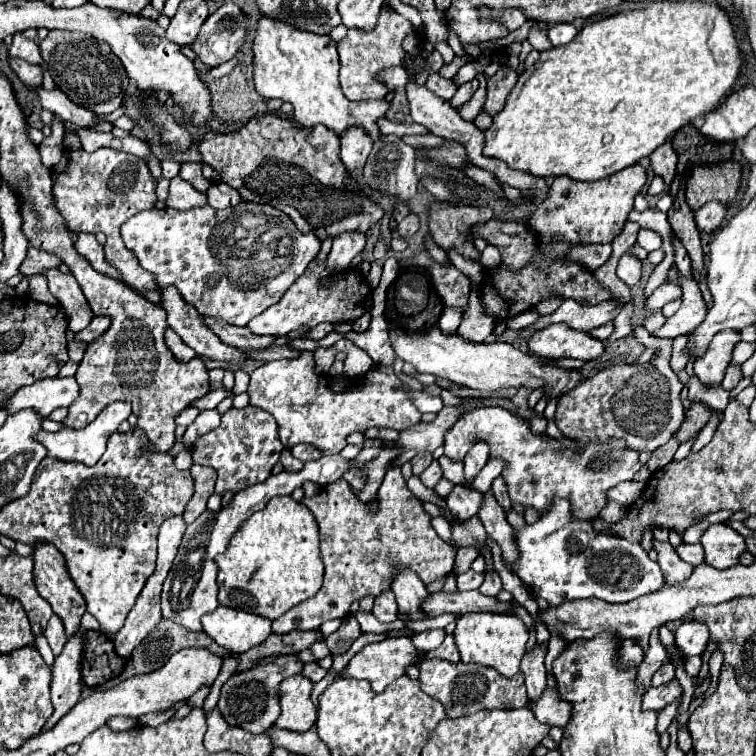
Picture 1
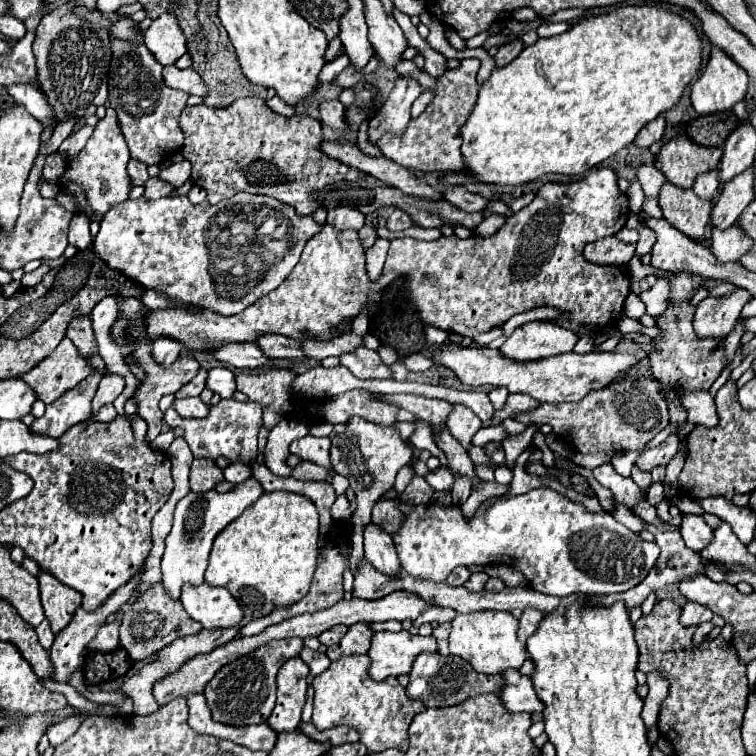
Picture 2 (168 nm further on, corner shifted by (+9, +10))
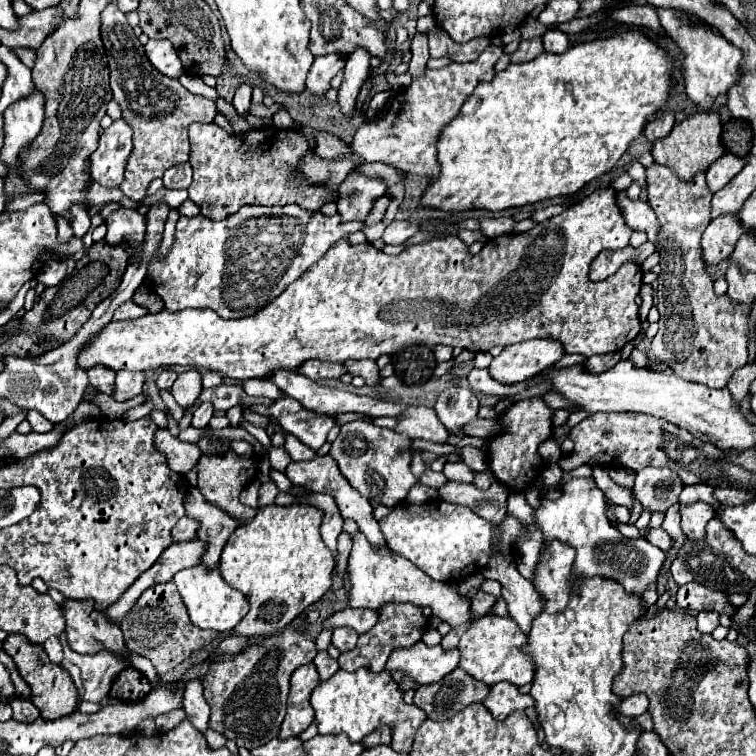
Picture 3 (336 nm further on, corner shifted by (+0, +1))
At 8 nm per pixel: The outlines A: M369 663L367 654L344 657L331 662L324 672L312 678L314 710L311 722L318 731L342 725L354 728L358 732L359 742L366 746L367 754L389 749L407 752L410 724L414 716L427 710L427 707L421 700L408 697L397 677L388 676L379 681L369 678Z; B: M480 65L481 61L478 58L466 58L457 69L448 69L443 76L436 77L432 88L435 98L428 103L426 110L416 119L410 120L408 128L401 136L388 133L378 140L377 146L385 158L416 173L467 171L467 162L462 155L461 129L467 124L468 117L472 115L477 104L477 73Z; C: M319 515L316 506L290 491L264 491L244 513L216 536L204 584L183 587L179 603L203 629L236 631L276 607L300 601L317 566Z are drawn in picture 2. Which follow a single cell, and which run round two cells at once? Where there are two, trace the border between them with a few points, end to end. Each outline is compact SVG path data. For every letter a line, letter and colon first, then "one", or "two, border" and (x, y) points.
A: one
B: one
C: two, border (205, 580), (208, 584), (222, 586), (230, 594), (238, 603), (244, 622)

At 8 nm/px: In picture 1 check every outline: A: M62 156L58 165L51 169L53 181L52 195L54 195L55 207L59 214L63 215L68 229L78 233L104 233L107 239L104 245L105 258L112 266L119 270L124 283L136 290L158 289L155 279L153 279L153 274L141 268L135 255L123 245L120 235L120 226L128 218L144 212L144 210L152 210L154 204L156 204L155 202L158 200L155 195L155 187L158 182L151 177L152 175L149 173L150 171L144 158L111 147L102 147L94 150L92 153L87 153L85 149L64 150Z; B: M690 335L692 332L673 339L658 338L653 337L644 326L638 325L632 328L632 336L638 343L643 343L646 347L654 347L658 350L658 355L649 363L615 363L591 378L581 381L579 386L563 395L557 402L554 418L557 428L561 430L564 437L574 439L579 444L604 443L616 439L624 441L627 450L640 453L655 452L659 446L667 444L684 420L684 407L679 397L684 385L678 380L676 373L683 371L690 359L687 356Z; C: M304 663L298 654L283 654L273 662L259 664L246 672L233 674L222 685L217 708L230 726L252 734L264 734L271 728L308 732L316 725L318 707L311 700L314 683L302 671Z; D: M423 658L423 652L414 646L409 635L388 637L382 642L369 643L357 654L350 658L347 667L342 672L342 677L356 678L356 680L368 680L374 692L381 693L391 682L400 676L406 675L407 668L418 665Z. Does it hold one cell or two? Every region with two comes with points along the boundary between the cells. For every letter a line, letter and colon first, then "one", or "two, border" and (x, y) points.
A: one
B: two, border (673, 339), (669, 365), (676, 372)
C: two, border (301, 673), (290, 675), (279, 685), (280, 714), (274, 722), (274, 726)
D: one

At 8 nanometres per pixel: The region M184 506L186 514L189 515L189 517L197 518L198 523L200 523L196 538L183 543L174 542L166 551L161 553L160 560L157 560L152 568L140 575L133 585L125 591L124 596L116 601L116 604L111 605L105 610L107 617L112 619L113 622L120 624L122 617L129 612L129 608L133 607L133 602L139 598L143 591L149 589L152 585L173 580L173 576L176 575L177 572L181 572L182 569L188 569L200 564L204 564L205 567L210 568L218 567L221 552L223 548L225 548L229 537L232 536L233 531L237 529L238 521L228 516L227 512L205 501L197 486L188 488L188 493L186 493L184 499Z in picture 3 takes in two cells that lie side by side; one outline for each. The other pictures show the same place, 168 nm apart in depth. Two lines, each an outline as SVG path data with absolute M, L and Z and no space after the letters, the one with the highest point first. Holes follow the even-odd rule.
M197 486L188 488L188 493L186 493L184 499L184 506L186 514L189 515L189 517L197 518L198 523L200 523L196 538L203 539L204 542L208 544L207 552L205 552L201 564L210 568L218 567L221 552L223 551L223 548L225 548L229 537L232 536L233 531L237 529L238 521L235 521L233 517L228 516L227 512L222 511L222 509L217 508L217 506L211 505L208 501L205 501Z
M193 538L193 540L183 543L172 543L166 551L161 553L160 560L157 560L152 568L140 575L125 591L124 596L116 601L116 604L105 610L107 617L120 624L122 617L129 612L129 608L133 607L133 602L143 591L152 585L173 580L173 576L182 569L200 565L207 548L208 544L200 538Z

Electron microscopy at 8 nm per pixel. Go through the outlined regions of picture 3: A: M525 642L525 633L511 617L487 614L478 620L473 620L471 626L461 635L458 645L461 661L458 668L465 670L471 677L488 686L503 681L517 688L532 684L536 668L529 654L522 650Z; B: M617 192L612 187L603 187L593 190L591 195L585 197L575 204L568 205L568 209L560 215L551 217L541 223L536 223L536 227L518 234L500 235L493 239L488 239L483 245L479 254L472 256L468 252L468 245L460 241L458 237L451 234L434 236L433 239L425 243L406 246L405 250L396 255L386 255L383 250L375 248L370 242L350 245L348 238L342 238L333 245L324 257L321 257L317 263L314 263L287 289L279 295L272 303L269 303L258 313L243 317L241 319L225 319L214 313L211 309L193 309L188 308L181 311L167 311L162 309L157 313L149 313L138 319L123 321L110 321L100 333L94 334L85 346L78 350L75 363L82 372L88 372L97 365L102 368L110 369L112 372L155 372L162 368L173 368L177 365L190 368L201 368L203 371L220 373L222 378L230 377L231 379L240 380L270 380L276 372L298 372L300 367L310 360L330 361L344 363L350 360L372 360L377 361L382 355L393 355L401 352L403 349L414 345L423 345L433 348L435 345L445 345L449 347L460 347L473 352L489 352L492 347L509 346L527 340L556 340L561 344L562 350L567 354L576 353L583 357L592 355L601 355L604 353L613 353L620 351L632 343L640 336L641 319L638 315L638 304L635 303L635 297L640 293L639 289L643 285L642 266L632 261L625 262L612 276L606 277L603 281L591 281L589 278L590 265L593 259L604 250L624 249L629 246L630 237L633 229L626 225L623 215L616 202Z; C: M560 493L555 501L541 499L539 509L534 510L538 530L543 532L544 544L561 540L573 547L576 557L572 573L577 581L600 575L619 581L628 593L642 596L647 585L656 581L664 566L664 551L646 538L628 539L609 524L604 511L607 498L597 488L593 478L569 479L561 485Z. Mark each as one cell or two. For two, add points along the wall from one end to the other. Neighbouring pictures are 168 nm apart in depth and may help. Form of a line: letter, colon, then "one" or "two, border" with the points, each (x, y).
A: one
B: one
C: one

